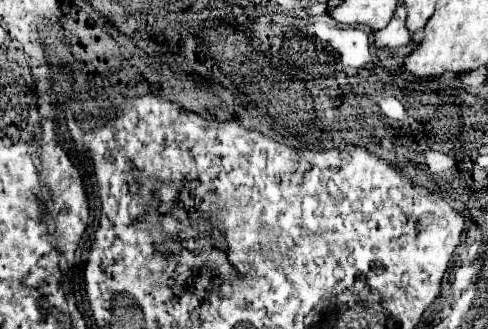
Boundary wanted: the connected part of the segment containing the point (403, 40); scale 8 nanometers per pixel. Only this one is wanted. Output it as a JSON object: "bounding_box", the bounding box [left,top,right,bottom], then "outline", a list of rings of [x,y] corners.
{"bounding_box":[376,5,412,47],"outline":[[[398,5],[390,23],[376,33],[378,47],[400,47],[412,41],[412,33],[406,29],[406,7]]]}

